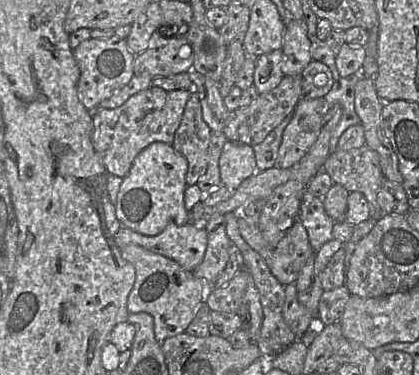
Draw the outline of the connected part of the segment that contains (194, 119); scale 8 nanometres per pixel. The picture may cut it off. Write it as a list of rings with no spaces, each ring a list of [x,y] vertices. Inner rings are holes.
[[[194,90],[190,92],[172,143],[172,147],[188,162],[187,186],[196,185],[199,178],[206,173],[211,140],[211,129],[203,119],[199,96]]]

